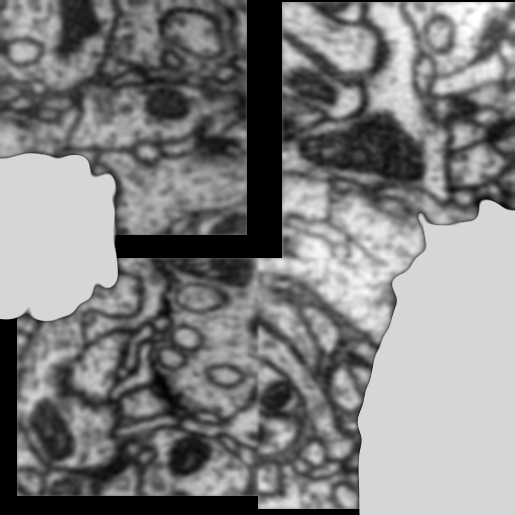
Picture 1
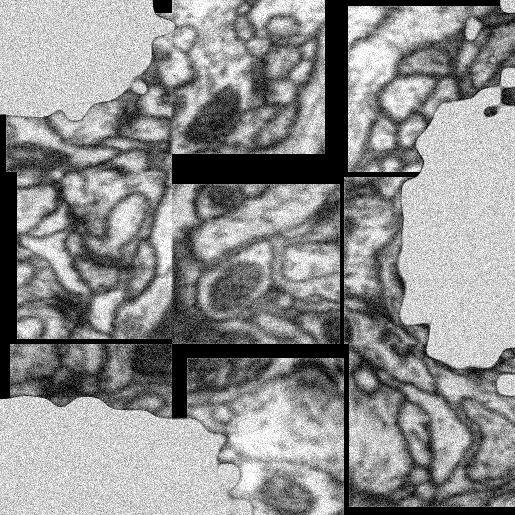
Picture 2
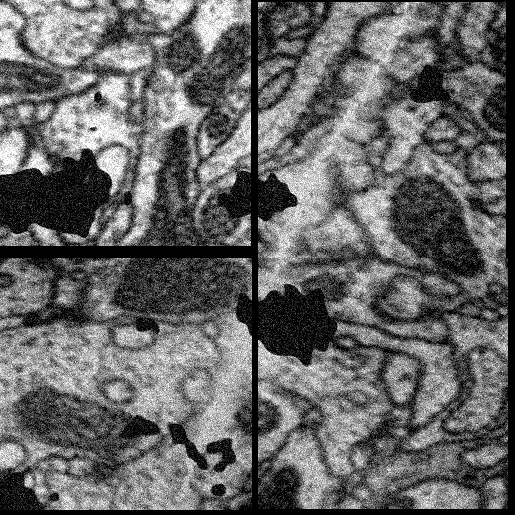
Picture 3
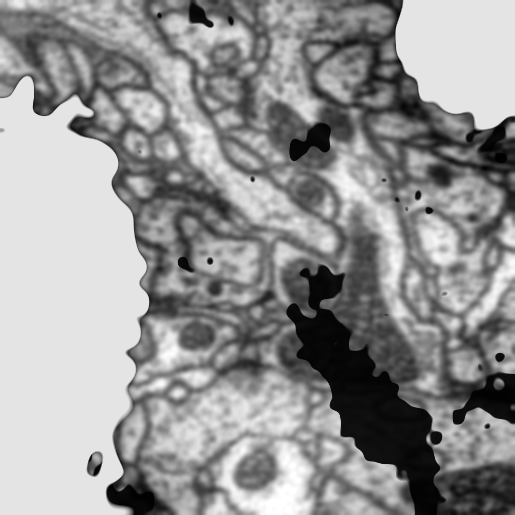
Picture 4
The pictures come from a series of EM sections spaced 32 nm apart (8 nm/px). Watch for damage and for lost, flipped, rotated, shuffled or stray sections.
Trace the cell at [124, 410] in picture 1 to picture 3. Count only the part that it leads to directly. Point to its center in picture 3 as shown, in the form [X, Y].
[127, 56]

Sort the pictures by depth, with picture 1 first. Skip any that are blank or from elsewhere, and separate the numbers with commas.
1, 2, 4, 3

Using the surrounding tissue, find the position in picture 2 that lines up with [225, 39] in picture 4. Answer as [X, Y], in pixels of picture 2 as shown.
[282, 11]

